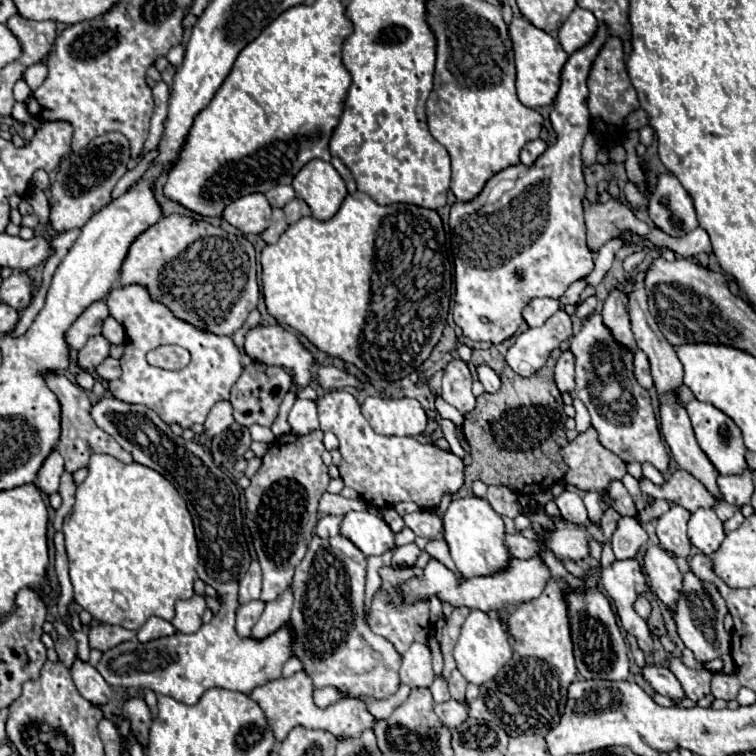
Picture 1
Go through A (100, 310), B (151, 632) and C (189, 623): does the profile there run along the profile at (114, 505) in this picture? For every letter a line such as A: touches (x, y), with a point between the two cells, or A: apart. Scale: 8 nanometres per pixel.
A: apart
B: touches (152, 616)
C: touches (175, 603)

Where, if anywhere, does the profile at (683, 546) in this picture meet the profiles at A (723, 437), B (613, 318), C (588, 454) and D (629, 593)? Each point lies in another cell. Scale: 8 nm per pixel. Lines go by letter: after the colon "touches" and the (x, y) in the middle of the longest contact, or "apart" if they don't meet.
A: apart
B: apart
C: apart
D: apart

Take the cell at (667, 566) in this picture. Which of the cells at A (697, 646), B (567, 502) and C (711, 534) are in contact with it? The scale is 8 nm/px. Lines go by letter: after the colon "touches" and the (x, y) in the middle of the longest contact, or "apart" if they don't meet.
A: touches (679, 593)
B: apart
C: apart

